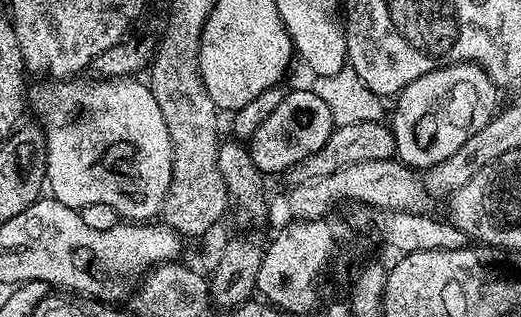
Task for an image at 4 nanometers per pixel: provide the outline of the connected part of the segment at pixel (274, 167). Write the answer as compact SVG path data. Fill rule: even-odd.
M311 90L289 91L282 98L282 102L278 102L274 114L270 114L270 118L266 118L262 126L254 130L252 139L247 141L248 153L252 155L254 166L258 166L260 172L284 174L295 164L302 162L302 158L310 158L310 154L322 150L322 146L326 146L330 138L333 127L330 107L326 106L316 93Z

